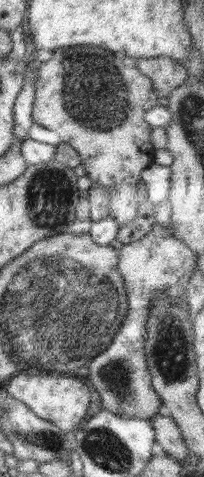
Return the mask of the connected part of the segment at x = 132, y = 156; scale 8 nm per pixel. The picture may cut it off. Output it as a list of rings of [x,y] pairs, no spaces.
[[[85,44],[84,46],[58,48],[53,50],[53,54],[52,58],[49,61],[46,61],[46,63],[42,63],[42,67],[38,69],[38,79],[36,79],[34,84],[35,98],[32,110],[33,121],[38,123],[38,125],[42,125],[46,129],[57,132],[62,142],[70,145],[78,152],[82,161],[80,172],[84,173],[91,179],[93,187],[107,189],[109,197],[109,216],[113,217],[118,222],[119,226],[129,224],[130,221],[136,217],[137,209],[141,202],[140,198],[138,198],[138,194],[136,194],[138,181],[141,179],[140,174],[148,167],[148,165],[154,163],[154,154],[156,152],[150,142],[153,129],[143,118],[145,111],[148,111],[157,105],[156,100],[158,99],[158,96],[153,89],[153,83],[150,78],[138,72],[138,68],[136,68],[137,59],[126,57],[126,55],[122,55],[122,52],[120,51],[113,52],[102,46]]]

